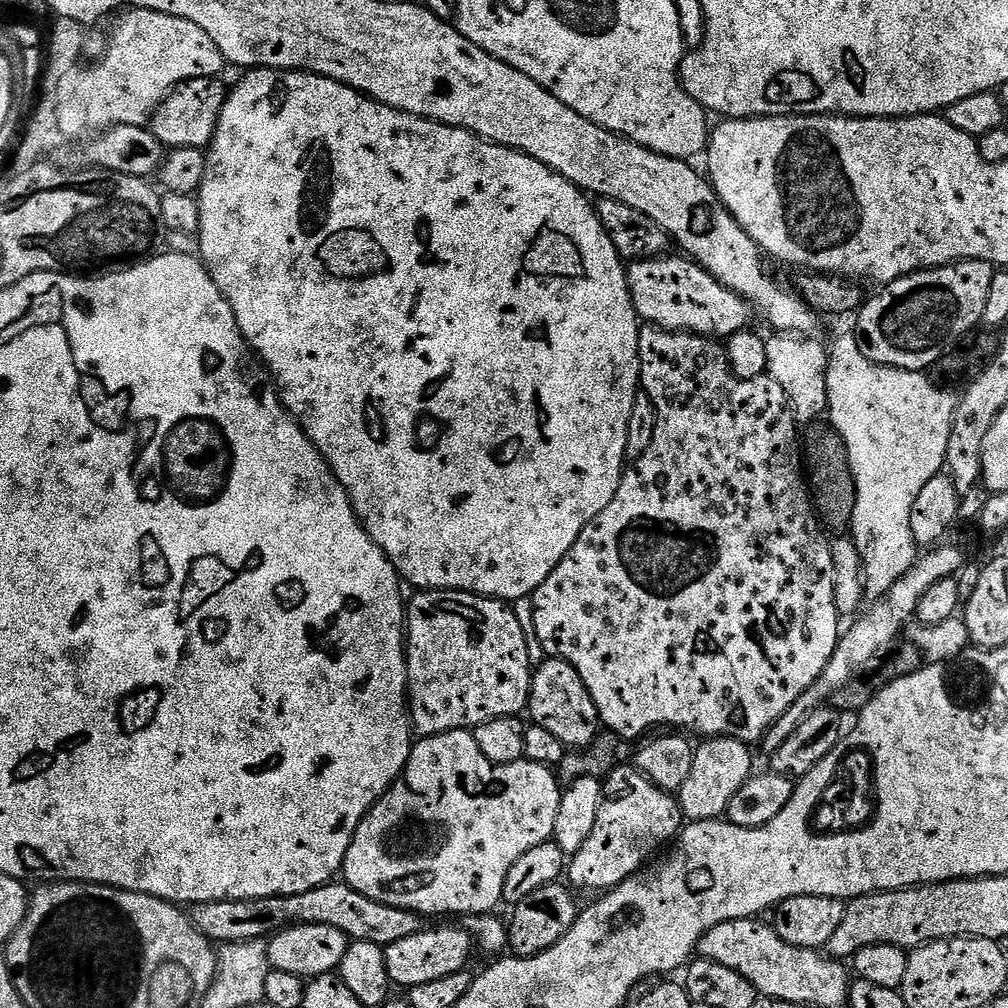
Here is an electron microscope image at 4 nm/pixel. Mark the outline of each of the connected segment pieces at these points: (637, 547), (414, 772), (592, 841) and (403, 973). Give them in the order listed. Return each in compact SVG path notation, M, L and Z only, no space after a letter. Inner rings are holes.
M655 326L641 327L640 341L638 342L638 350L640 351L639 387L642 389L643 395L648 397L652 404L652 409L656 412L656 419L652 426L652 436L644 448L644 453L623 469L618 490L614 494L614 498L606 506L606 510L599 512L580 531L580 536L576 539L570 551L560 559L555 570L536 587L535 592L531 595L534 620L534 626L531 631L536 635L537 642L548 651L545 653L549 657L559 657L559 659L565 660L576 671L578 678L586 686L588 697L594 702L596 712L600 716L601 725L609 733L621 736L623 740L629 742L635 741L635 736L642 735L647 728L652 728L655 724L669 724L672 728L689 728L690 731L697 732L700 738L728 736L731 740L740 740L749 746L755 745L755 740L756 743L763 741L765 734L768 732L769 724L773 720L777 720L780 714L790 707L795 700L801 699L808 689L828 671L828 663L831 662L836 643L842 635L842 625L840 626L842 617L836 611L836 603L834 602L832 545L829 537L822 531L822 525L813 509L812 498L806 487L805 477L802 475L802 460L798 455L798 424L789 409L786 394L782 390L782 386L778 386L778 382L774 382L767 375L759 376L753 380L737 380L734 373L732 373L732 369L728 366L727 351L721 345L719 348L716 344L719 343L715 339L707 336L694 336L691 332L669 332Z
M455 728L453 732L439 732L436 736L425 736L417 739L412 746L412 753L410 758L406 762L403 772L396 781L388 787L387 792L377 800L375 806L366 813L364 821L356 827L356 833L352 836L350 846L346 850L346 858L344 859L344 866L342 869L343 883L349 884L354 890L358 890L362 894L366 894L366 898L371 900L377 900L383 904L389 904L390 906L398 906L402 910L407 912L415 912L421 917L427 918L427 916L444 916L440 918L452 918L448 916L461 916L461 918L467 918L470 916L482 916L493 911L492 908L496 903L501 903L504 900L504 883L506 882L506 874L510 870L510 866L514 866L514 862L518 862L518 858L522 858L522 854L526 854L526 850L534 850L534 846L539 844L547 844L552 840L552 831L554 830L554 818L558 818L558 806L560 805L560 793L562 791L562 785L557 780L557 773L553 771L547 764L535 764L533 760L525 760L523 758L515 760L512 764L492 764L482 754L482 750L478 746L475 735L467 728Z
M635 767L613 768L603 781L602 792L606 798L600 801L598 816L594 818L594 828L590 830L590 838L586 838L586 842L582 842L582 850L575 852L566 864L566 880L573 889L617 888L622 881L627 880L630 876L635 876L641 868L645 867L679 833L682 827L682 813L677 797L656 787Z
M451 923L441 924L444 924L441 928L425 927L410 934L410 938L402 938L402 942L394 942L384 948L386 970L393 985L401 984L405 990L411 990L426 982L434 982L434 978L446 978L446 974L463 972L469 967L468 959L472 956L472 948L474 952L474 941L467 927L451 928L448 925Z

